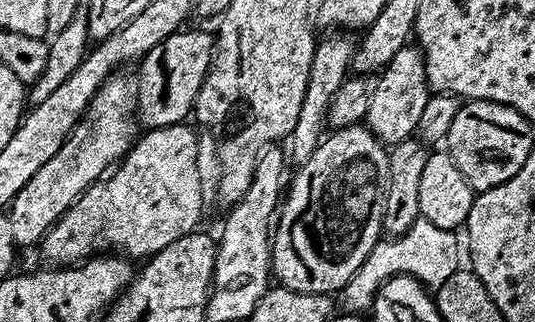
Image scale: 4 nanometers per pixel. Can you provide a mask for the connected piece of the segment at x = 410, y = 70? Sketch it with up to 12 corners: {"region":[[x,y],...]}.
{"region":[[408,43],[378,74],[365,124],[390,147],[414,134],[429,96]]}

